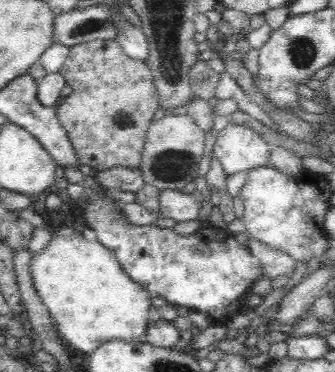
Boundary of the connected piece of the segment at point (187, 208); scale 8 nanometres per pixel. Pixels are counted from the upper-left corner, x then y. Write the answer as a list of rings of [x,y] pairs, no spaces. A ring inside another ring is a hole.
[[[162,190],[160,204],[160,217],[170,217],[175,222],[194,221],[202,206],[202,202],[181,190]]]

